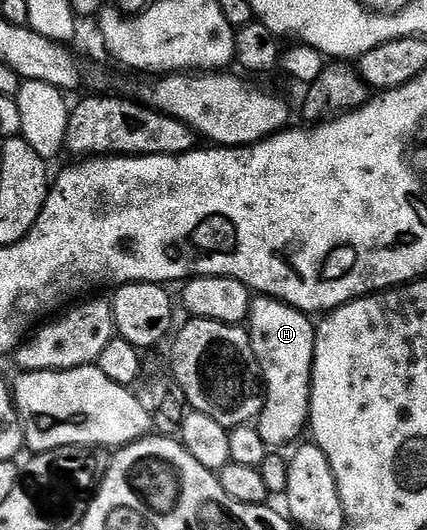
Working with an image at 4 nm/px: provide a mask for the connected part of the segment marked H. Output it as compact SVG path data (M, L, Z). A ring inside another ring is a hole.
M255 295L251 299L245 328L251 334L253 355L265 390L263 409L257 418L257 428L261 439L265 439L269 447L283 447L279 445L287 445L295 440L298 442L300 440L298 437L308 428L311 415L311 372L315 354L316 322L308 314L293 308L286 301L279 301L276 297Z

